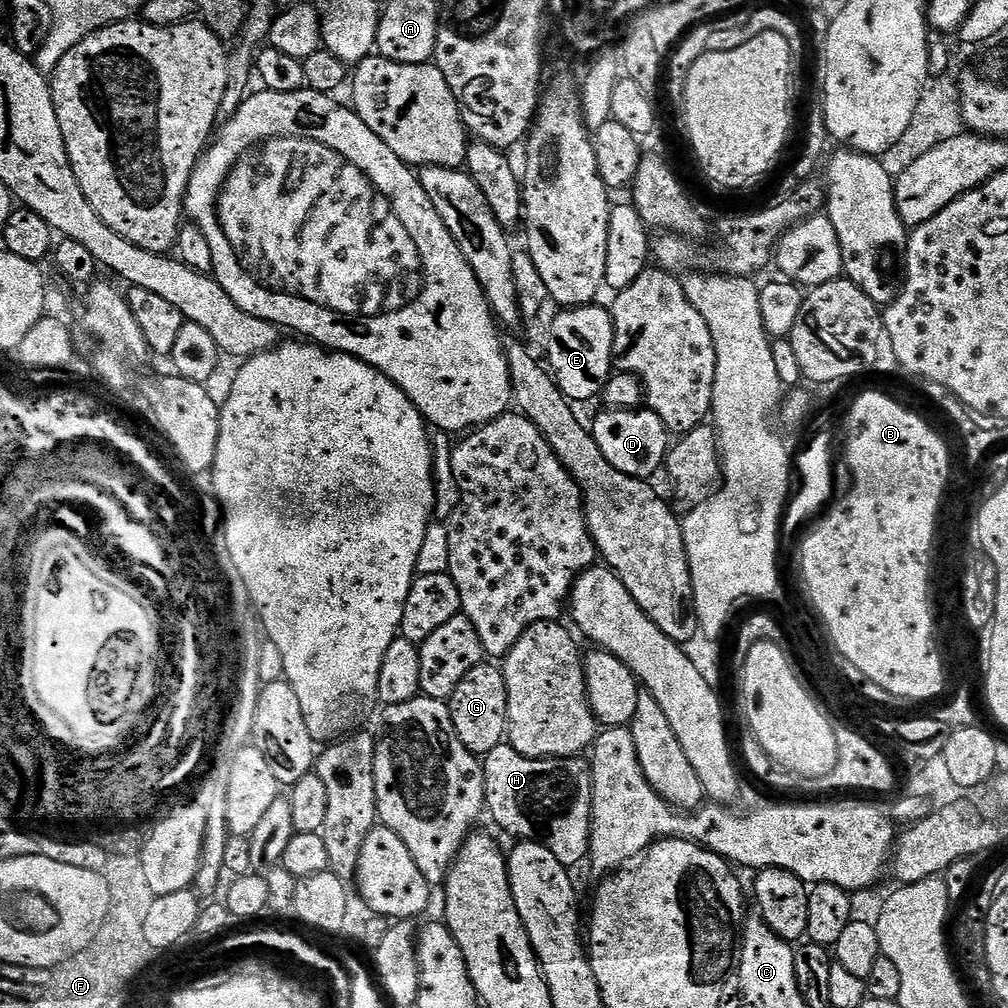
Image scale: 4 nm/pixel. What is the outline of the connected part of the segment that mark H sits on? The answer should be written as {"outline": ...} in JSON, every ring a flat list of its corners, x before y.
{"outline":[[505,742,494,746,494,750,490,750,488,755,483,757,482,767,484,769,484,803,486,805,487,815,492,815,492,820,504,832,516,836,521,841,535,840,536,843,546,846,546,850,550,850,550,854,554,854,554,858,558,858,558,862,562,862,565,868,575,869,575,864,585,863,588,860,588,847,590,846,590,834,592,833,592,765,583,755,565,756,563,758,541,758,538,756,523,756,518,754,518,750,514,750,512,745]]}

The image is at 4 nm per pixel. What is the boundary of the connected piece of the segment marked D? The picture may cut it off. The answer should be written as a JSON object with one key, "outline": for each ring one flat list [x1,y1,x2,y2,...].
{"outline":[[613,408,603,410,596,416,596,421,590,424,590,431,598,449,602,450,606,461,622,474,641,478,652,478,652,475,663,469,670,447,669,429,664,427,662,418,651,410,635,408]]}

